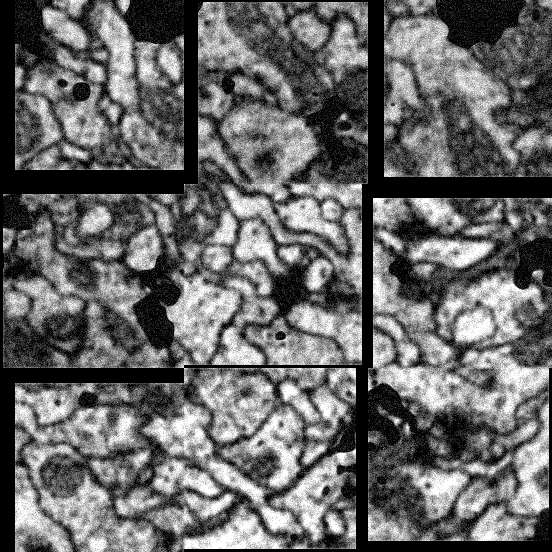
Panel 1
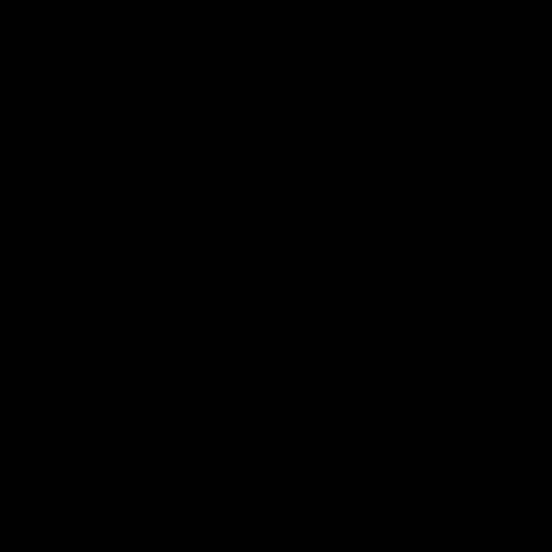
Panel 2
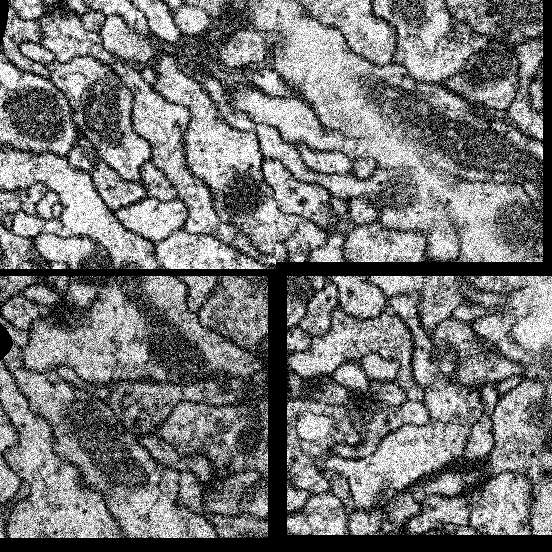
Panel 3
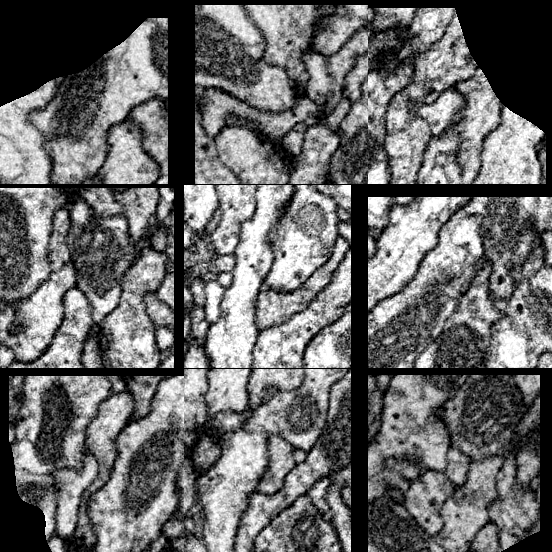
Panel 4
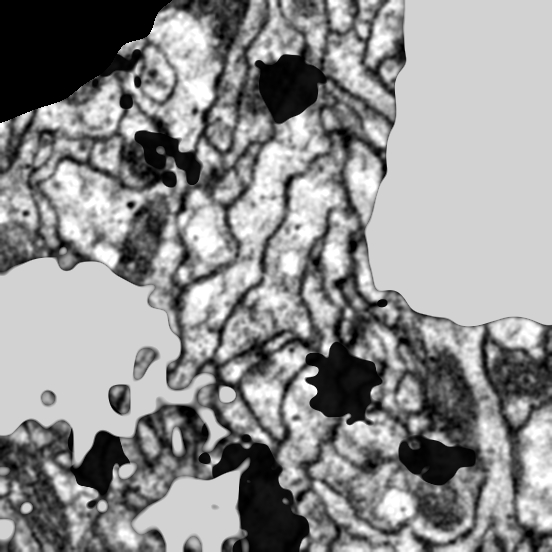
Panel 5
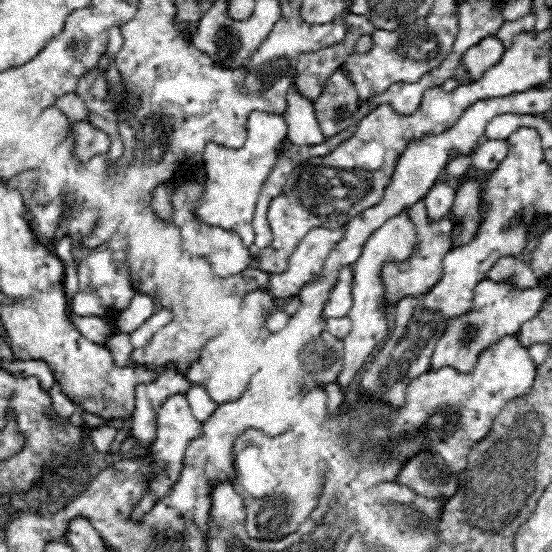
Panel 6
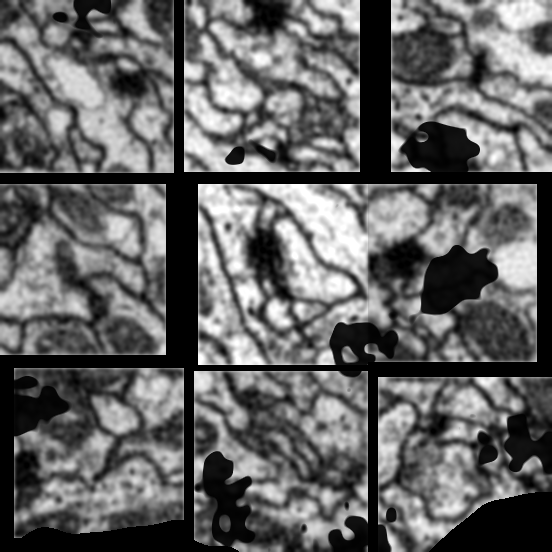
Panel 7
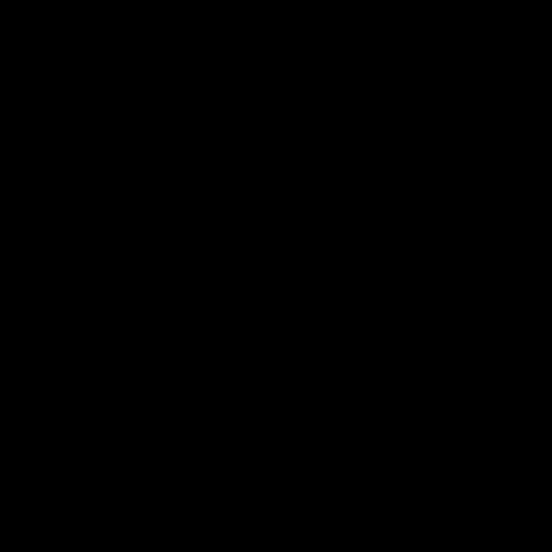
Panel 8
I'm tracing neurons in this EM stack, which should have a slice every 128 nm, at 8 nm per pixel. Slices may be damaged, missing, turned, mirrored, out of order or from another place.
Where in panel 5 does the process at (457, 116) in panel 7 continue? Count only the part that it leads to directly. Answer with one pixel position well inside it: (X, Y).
(436, 498)

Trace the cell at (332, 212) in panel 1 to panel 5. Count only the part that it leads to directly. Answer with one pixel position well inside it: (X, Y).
(387, 311)

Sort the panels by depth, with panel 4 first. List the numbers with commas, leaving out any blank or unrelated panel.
4, 7, 5, 3, 6, 1

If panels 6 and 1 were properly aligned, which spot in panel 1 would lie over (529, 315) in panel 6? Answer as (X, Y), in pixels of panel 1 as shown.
(345, 21)

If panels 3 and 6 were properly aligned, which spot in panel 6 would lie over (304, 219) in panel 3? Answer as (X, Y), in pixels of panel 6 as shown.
(292, 262)

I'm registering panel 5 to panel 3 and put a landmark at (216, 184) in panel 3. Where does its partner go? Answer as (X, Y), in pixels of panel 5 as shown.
(283, 211)

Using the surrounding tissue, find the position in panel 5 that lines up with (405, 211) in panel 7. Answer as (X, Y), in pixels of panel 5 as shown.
(393, 464)

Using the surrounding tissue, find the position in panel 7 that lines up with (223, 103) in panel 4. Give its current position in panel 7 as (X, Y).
(451, 217)

